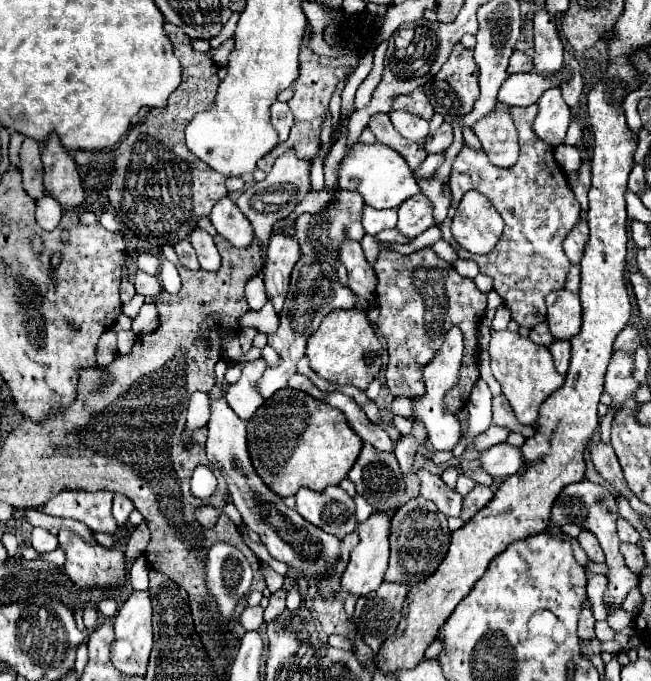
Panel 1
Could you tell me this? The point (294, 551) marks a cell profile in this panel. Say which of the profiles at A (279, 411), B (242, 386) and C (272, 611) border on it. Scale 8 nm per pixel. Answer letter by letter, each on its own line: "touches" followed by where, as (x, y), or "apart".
A: touches (255, 467)
B: touches (231, 406)
C: apart

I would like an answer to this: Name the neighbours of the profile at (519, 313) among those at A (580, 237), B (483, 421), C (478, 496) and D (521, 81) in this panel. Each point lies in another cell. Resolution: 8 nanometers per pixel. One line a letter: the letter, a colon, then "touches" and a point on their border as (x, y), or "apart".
A: touches (565, 237)
B: apart
C: apart
D: touches (522, 106)

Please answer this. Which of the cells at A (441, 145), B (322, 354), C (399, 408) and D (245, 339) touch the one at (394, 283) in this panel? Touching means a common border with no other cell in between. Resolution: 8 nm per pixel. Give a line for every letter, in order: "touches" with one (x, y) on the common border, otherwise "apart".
A: apart
B: touches (381, 337)
C: touches (403, 396)
D: apart

